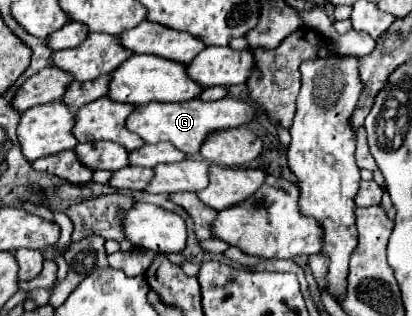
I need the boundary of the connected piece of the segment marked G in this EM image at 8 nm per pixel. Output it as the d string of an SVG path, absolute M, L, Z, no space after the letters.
M232 96L216 100L216 102L204 102L204 100L194 98L188 102L170 102L170 104L164 104L164 102L140 104L128 116L126 128L130 132L136 132L146 144L156 144L156 142L166 140L166 142L172 142L184 154L192 156L192 154L198 154L208 132L238 128L238 126L248 124L252 118L254 118L254 106L250 102L244 102Z

